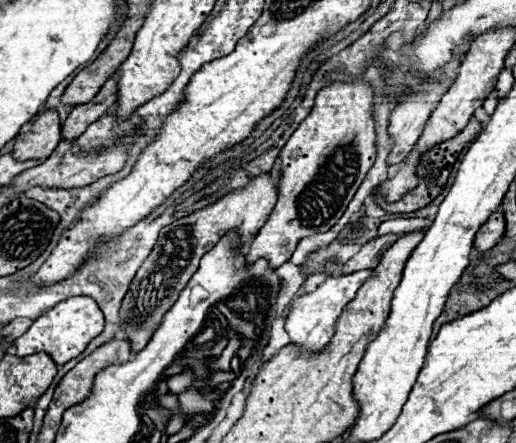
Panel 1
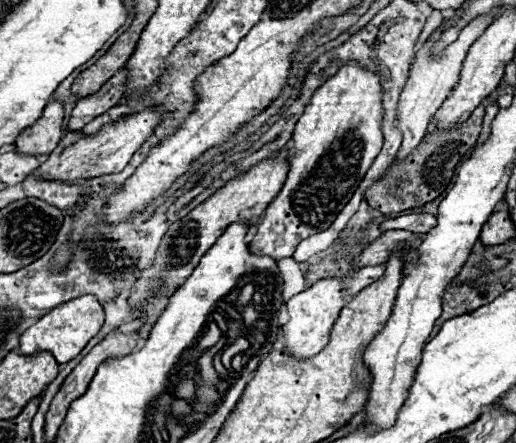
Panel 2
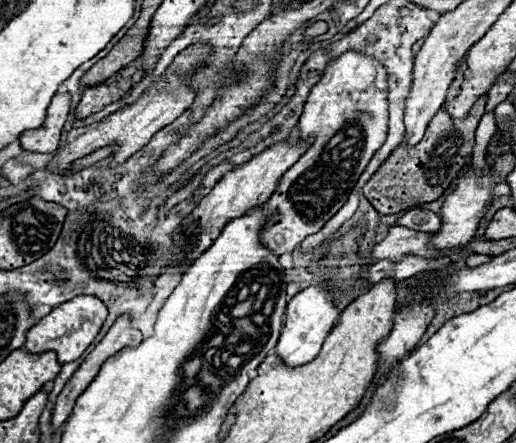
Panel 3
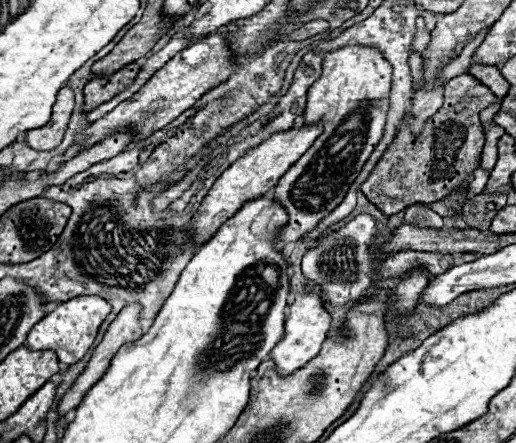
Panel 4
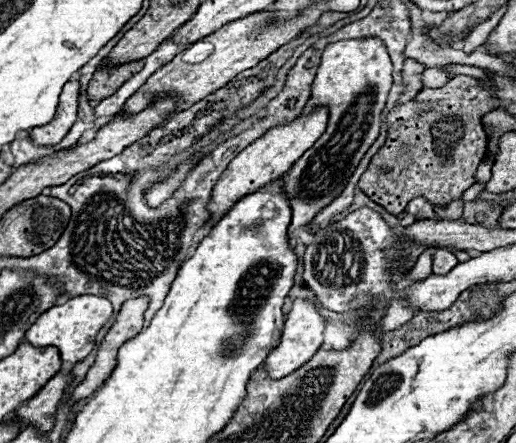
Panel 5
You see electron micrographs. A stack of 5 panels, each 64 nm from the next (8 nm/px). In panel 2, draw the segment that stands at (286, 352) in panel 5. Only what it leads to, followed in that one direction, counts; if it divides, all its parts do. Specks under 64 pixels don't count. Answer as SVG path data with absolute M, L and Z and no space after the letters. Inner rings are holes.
M378 264L378 266L360 268L360 270L352 272L350 276L344 276L344 278L324 278L324 280L316 282L314 286L310 286L308 290L292 296L286 302L290 320L286 322L286 326L282 326L282 330L284 330L284 350L292 358L296 358L296 360L306 360L306 358L316 356L328 344L330 330L332 330L332 326L334 326L340 310L362 288L366 288L372 282L376 282L384 274L384 268L386 268L386 264Z

